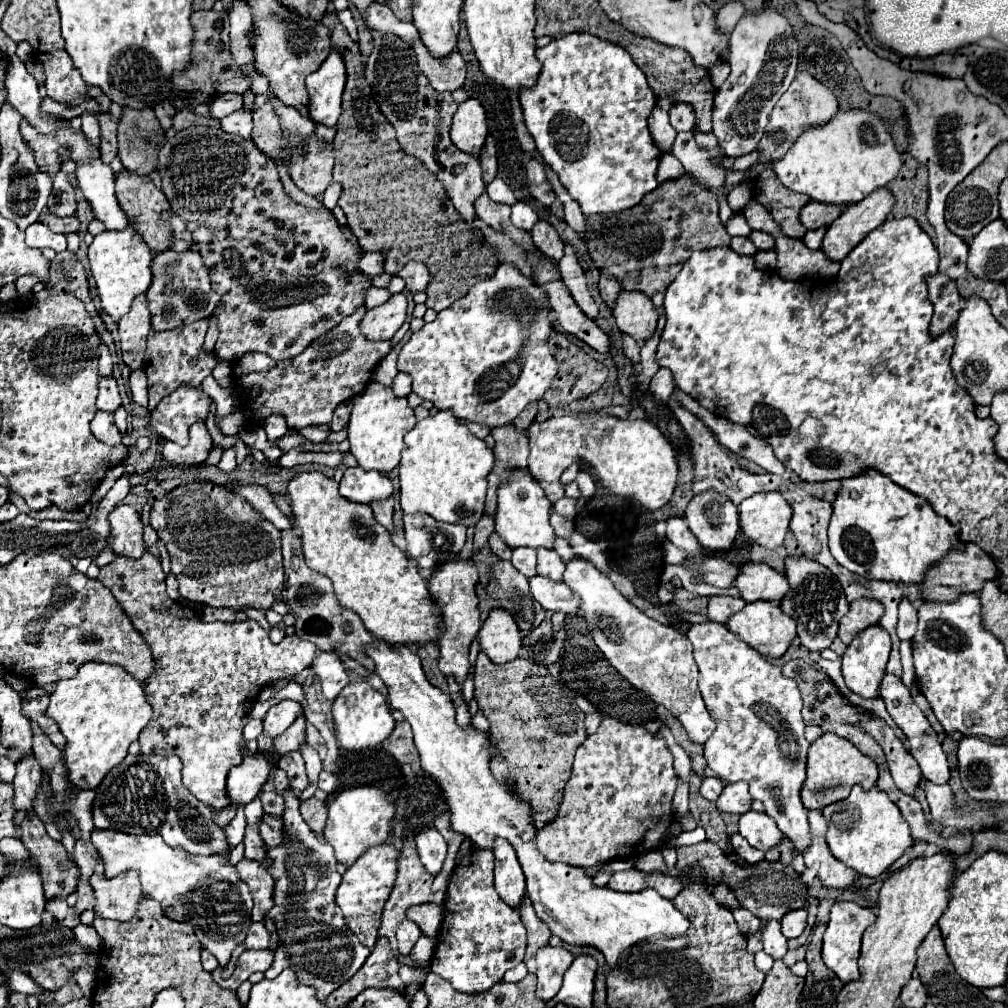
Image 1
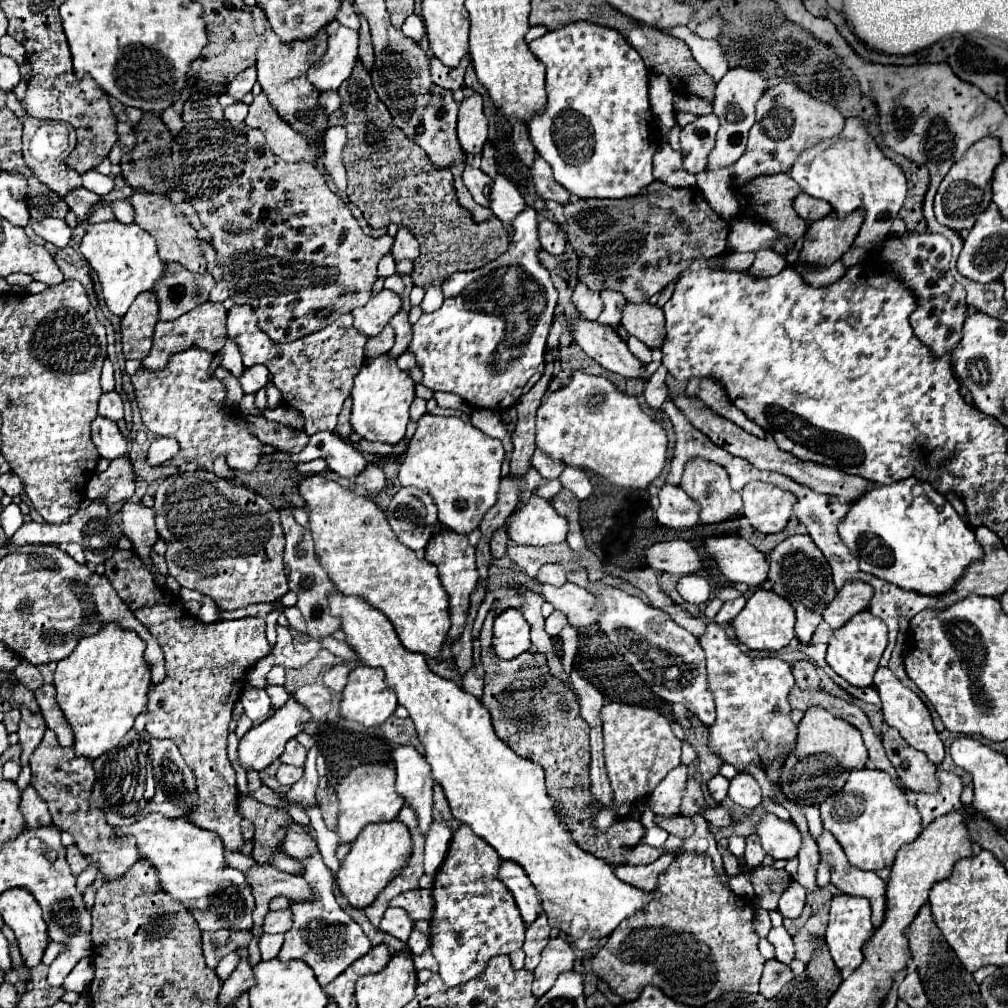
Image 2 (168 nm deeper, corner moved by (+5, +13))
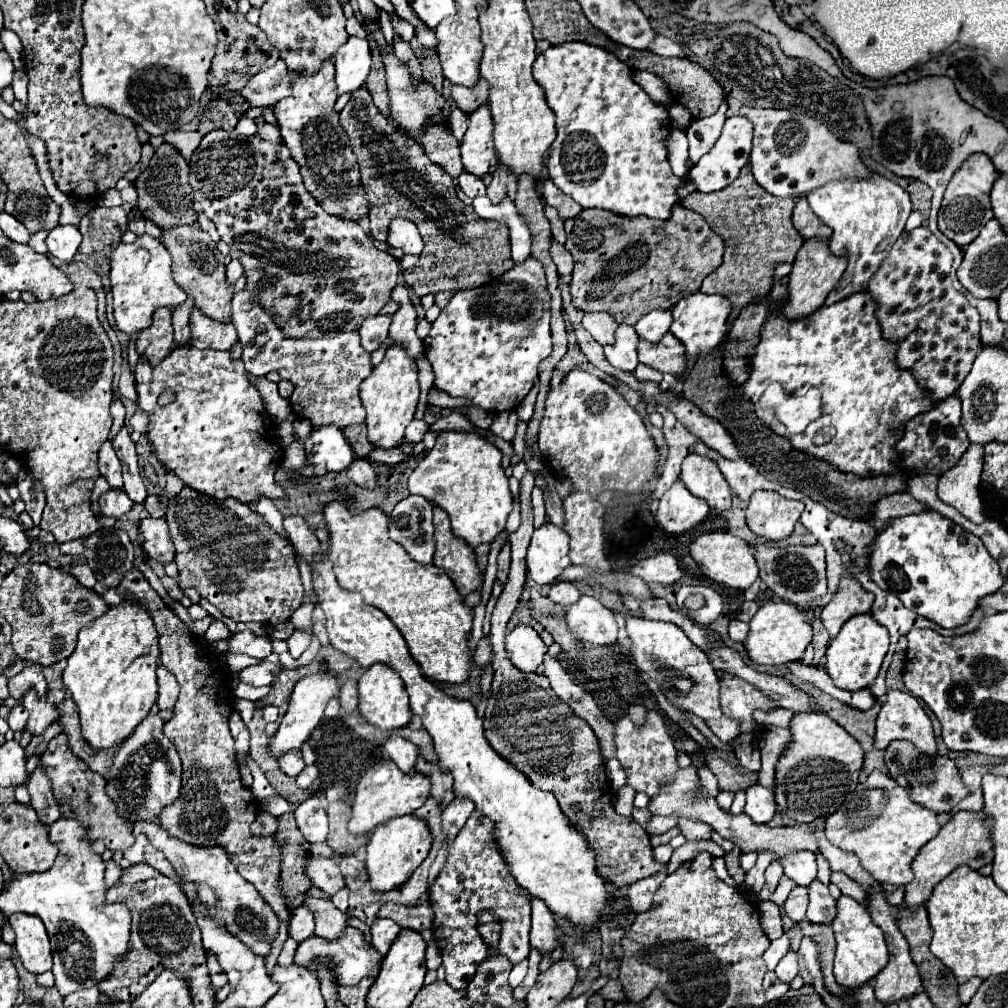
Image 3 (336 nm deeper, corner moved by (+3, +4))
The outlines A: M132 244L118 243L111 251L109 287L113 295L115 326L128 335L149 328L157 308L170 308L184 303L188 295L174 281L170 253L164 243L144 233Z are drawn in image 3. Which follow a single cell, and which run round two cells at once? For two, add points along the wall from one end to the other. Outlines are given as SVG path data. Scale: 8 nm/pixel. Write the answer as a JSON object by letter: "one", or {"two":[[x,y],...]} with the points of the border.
{"A":"one"}

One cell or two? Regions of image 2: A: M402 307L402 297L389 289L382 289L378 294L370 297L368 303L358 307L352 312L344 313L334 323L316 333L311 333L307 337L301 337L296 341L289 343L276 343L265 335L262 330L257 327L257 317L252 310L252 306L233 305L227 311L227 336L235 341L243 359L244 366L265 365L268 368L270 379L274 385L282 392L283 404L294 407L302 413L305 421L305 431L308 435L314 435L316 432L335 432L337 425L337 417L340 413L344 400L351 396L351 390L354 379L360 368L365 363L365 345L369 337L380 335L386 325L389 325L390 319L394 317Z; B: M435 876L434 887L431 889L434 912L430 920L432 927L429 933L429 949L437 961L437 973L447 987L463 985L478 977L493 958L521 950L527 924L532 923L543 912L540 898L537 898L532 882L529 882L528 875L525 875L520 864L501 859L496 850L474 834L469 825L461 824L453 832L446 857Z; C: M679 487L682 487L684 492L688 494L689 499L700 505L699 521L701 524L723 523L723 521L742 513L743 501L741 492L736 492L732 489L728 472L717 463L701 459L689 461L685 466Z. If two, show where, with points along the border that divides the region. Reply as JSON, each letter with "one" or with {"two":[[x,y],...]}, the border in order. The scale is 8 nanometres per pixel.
{"A":{"two":[[351,312],[353,325],[368,337]]},"B":{"two":[[501,859],[496,868],[496,877],[511,893],[519,915],[527,923]]},"C":"one"}

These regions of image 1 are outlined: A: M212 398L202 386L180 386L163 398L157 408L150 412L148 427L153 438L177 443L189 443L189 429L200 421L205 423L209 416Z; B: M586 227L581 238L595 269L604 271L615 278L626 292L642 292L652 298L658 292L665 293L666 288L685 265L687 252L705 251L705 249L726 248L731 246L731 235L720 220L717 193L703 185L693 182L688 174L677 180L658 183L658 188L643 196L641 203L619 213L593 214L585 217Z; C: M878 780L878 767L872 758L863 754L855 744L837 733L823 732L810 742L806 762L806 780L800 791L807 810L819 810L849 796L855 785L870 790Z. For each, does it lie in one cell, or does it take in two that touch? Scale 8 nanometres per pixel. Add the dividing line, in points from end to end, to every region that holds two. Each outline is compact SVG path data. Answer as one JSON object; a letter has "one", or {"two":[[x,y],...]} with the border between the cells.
{"A":"one","B":"one","C":"one"}

